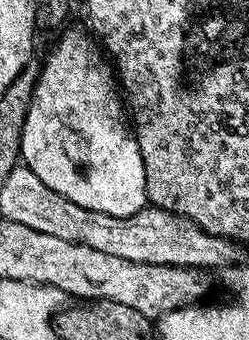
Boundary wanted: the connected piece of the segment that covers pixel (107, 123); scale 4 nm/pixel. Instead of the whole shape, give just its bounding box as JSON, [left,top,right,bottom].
[20,28,148,217]

